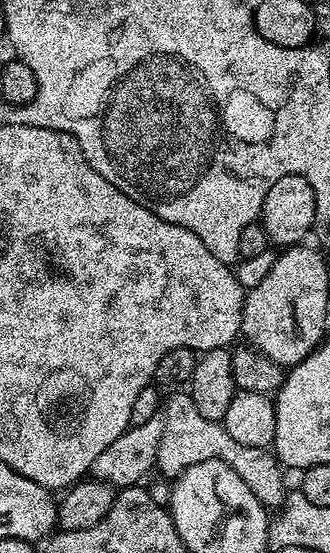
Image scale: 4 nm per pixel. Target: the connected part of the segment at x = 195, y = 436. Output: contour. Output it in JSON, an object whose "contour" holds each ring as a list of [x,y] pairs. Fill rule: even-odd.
{"contour":[[[173,392],[170,394],[173,395],[170,398],[168,395],[163,402],[165,427],[163,428],[162,439],[159,442],[156,469],[158,471],[161,469],[166,474],[166,479],[172,480],[179,477],[187,468],[191,468],[191,464],[203,464],[203,460],[218,458],[223,460],[223,464],[227,464],[231,468],[235,468],[235,472],[239,472],[240,478],[247,482],[247,488],[251,488],[251,492],[255,492],[255,496],[262,505],[266,508],[280,507],[281,503],[285,501],[287,485],[285,486],[285,478],[281,475],[283,467],[278,462],[276,454],[263,446],[248,446],[247,444],[239,444],[239,440],[231,440],[231,436],[226,432],[222,423],[207,420],[199,413],[199,408],[195,408],[193,397],[188,392]]]}

